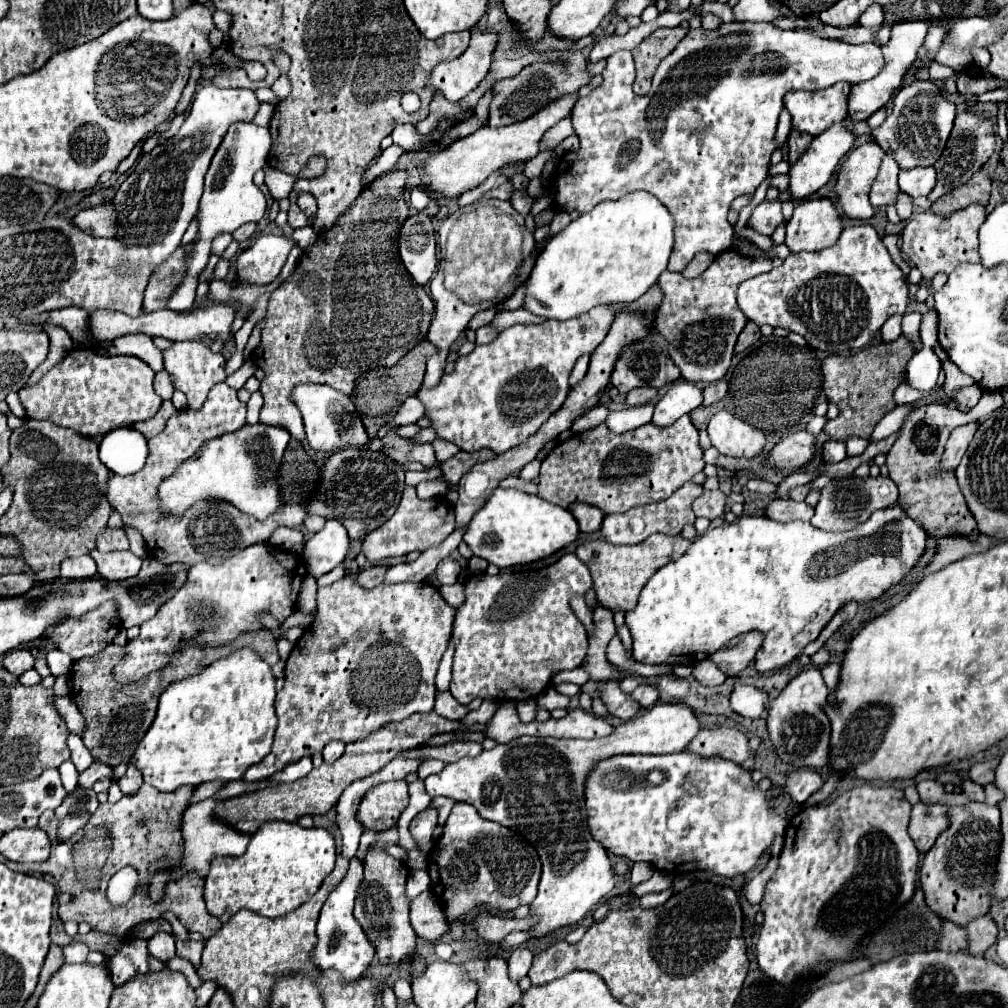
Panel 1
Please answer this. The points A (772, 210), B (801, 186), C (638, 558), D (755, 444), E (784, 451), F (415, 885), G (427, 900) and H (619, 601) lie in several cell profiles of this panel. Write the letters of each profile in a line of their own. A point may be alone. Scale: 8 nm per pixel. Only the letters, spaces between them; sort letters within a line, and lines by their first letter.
A
B
C H
D
E
F
G

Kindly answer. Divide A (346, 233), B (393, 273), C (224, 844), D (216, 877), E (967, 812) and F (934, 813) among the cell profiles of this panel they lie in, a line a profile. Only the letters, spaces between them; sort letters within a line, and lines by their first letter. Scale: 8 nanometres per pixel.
A B
C
D
E
F

